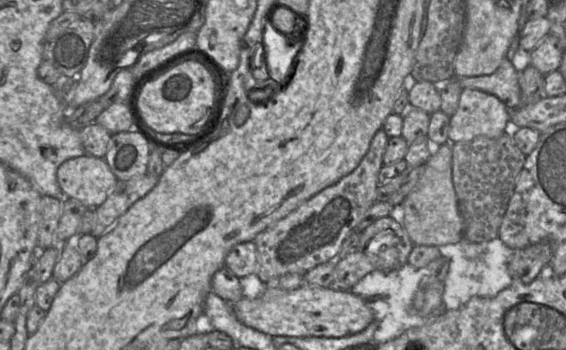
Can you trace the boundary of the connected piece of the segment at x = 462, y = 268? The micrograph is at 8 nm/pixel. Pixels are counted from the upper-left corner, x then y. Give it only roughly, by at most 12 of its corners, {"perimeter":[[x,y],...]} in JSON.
{"perimeter":[[499,237],[468,259],[459,243],[438,247],[450,261],[442,300],[457,310],[494,297],[513,279],[513,249]]}

